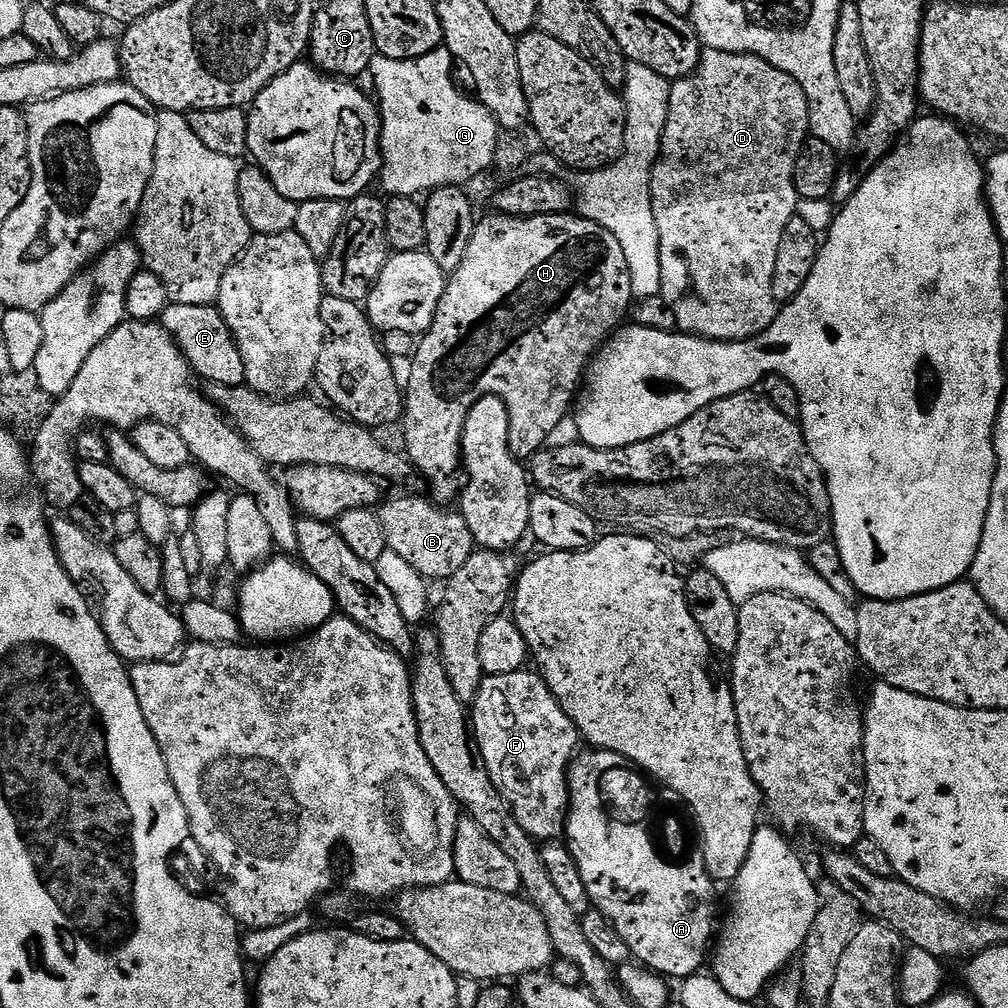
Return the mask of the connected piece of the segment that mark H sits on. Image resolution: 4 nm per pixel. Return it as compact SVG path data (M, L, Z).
M491 214L492 216L481 215L476 221L476 229L474 234L470 238L470 246L466 246L466 255L462 258L462 266L458 266L458 270L454 270L447 277L444 293L442 294L442 302L438 302L438 314L434 314L434 323L428 327L428 331L423 333L419 337L418 343L414 348L414 355L411 357L410 364L412 369L408 372L408 384L406 380L406 391L404 392L404 415L402 417L402 429L404 428L404 448L407 459L411 461L413 465L416 464L424 471L424 476L428 479L428 484L432 487L432 493L430 493L431 499L435 503L441 506L448 506L457 499L458 493L462 488L462 480L456 475L461 475L462 472L462 453L460 451L460 443L462 442L462 434L464 433L464 423L466 418L470 414L470 410L475 404L481 403L485 398L495 398L499 403L505 404L508 407L508 417L512 419L512 425L508 431L508 445L510 450L516 456L516 459L524 462L529 458L536 455L547 445L550 434L554 431L554 426L557 426L558 422L562 421L562 418L566 418L570 415L574 408L574 401L577 399L578 393L582 387L582 381L586 375L586 369L593 356L600 351L602 345L625 323L626 317L629 315L630 309L634 303L634 297L632 294L632 283L630 282L630 266L626 266L626 254L622 251L622 246L618 242L618 238L614 238L614 234L610 234L610 230L606 230L602 226L598 226L598 222L590 222L584 219L579 214L565 214L562 216L501 216L499 214Z

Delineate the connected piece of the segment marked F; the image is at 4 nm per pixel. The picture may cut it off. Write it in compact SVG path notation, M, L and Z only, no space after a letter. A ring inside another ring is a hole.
M521 670L514 674L485 676L484 681L480 684L476 699L471 701L470 704L470 723L478 746L482 750L486 770L490 770L490 778L497 790L504 795L504 800L507 802L508 807L511 808L514 818L518 818L518 826L522 826L522 830L526 830L526 834L530 834L533 840L537 842L552 842L564 836L564 826L568 818L568 765L576 759L578 749L581 747L579 744L582 744L582 737L580 731L574 726L572 719L566 714L566 710L562 710L558 698L554 698L554 694L546 686L546 682L541 678L539 671L528 671Z

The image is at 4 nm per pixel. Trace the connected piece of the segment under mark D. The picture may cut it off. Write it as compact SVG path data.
M704 48L700 61L693 72L681 80L671 81L670 110L666 118L666 130L662 134L660 157L652 168L650 198L654 210L654 222L658 222L658 246L662 254L662 286L660 295L674 310L674 318L679 331L689 336L702 336L706 340L750 340L761 336L774 322L778 305L774 298L774 261L778 258L778 245L782 242L782 230L786 222L796 215L796 183L794 170L810 136L808 126L808 99L790 74L778 70L770 62L750 54L738 54L726 50Z

